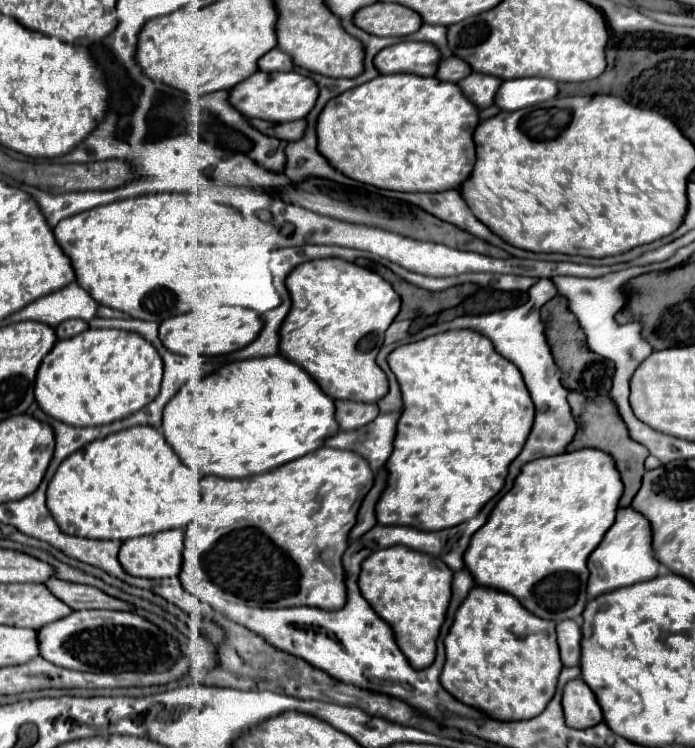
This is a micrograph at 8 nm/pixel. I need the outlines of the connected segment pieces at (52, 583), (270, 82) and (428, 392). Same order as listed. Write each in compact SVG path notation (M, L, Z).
M49 578L49 582L45 582L45 588L51 590L55 598L61 598L61 602L65 602L71 610L131 610L133 608L117 598L103 594L93 586Z
M257 70L245 82L239 82L229 90L229 104L245 118L261 118L267 122L291 122L305 118L315 106L319 88L317 84L297 72L261 72Z
M453 330L453 332L443 332L443 334L435 334L429 336L425 340L413 342L413 344L403 344L399 348L395 348L389 356L387 356L387 364L393 370L393 374L397 376L401 394L403 394L403 412L401 418L397 422L397 434L393 440L393 454L389 456L385 470L387 470L387 486L377 502L377 522L383 526L411 526L417 530L445 530L445 528L453 528L457 524L463 524L467 520L471 520L473 516L479 514L479 510L503 488L505 476L507 476L507 466L515 460L515 456L521 452L529 432L531 432L531 424L533 424L533 414L535 414L535 406L531 402L531 396L527 392L527 386L523 382L521 372L517 370L515 364L511 364L509 360L505 360L501 354L495 352L493 344L489 338L471 332L471 330Z

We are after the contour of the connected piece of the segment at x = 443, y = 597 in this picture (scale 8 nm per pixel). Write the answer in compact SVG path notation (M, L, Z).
M405 546L379 550L363 560L359 574L359 590L371 608L393 628L395 640L417 670L427 668L435 660L435 644L451 600L453 572L439 560Z

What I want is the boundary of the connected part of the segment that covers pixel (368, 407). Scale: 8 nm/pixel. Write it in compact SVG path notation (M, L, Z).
M337 400L335 408L337 408L335 418L337 418L341 430L355 430L357 426L365 426L365 424L373 422L373 418L379 416L377 404L361 404L361 402Z

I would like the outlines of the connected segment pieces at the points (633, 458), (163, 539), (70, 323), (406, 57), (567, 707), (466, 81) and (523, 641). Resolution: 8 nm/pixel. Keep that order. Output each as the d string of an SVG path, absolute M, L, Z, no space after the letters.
M569 392L569 406L571 406L571 414L577 422L577 434L573 436L573 440L569 442L567 446L567 452L573 452L573 450L581 450L581 448L597 448L597 450L603 450L607 452L613 462L615 462L615 468L623 480L623 496L619 500L619 508L627 508L633 500L633 496L637 494L639 486L641 486L641 478L645 474L645 468L643 468L643 462L645 458L649 456L649 450L645 450L645 446L633 442L629 438L629 432L623 424L623 420L619 418L617 414L617 408L615 404L605 396L605 398L595 398L595 400L583 400L581 394L577 392Z
M167 530L161 534L133 538L121 544L119 562L123 570L139 578L171 578L181 570L183 530Z
M65 320L55 328L55 334L57 334L57 340L65 340L65 338L73 338L73 336L81 334L87 328L89 326L85 320Z
M399 42L395 46L383 48L375 56L375 68L381 74L417 74L433 76L439 68L439 50L429 42Z
M571 680L563 692L563 714L569 728L593 728L603 722L603 712L591 688L581 680Z
M471 72L457 86L461 86L461 92L465 94L465 98L469 98L479 110L483 110L493 104L493 98L501 86L501 80L493 78L489 74Z
M475 586L455 612L453 626L445 638L445 666L441 674L441 686L459 702L485 712L493 720L529 720L541 714L553 698L561 668L563 664L557 650L553 622L525 612L525 608L511 594Z

